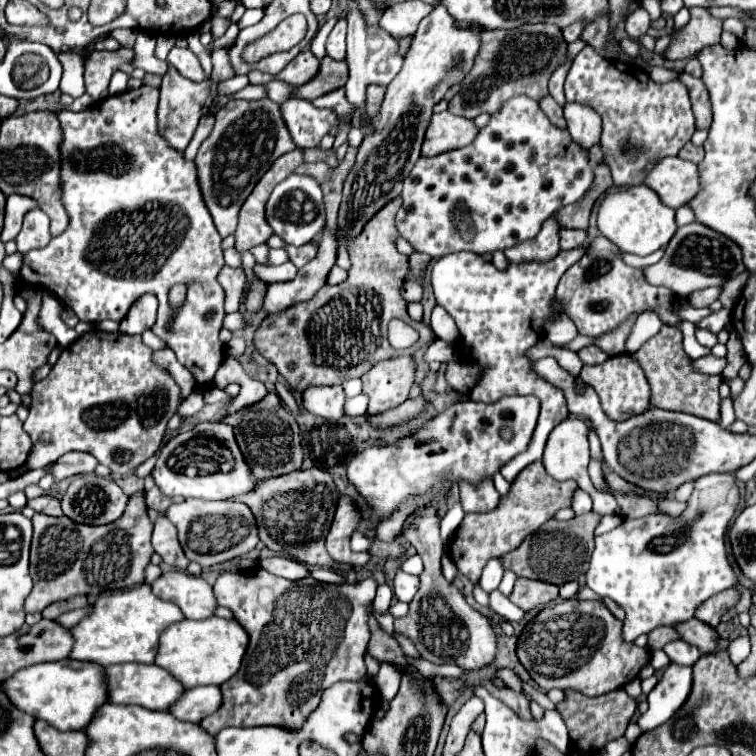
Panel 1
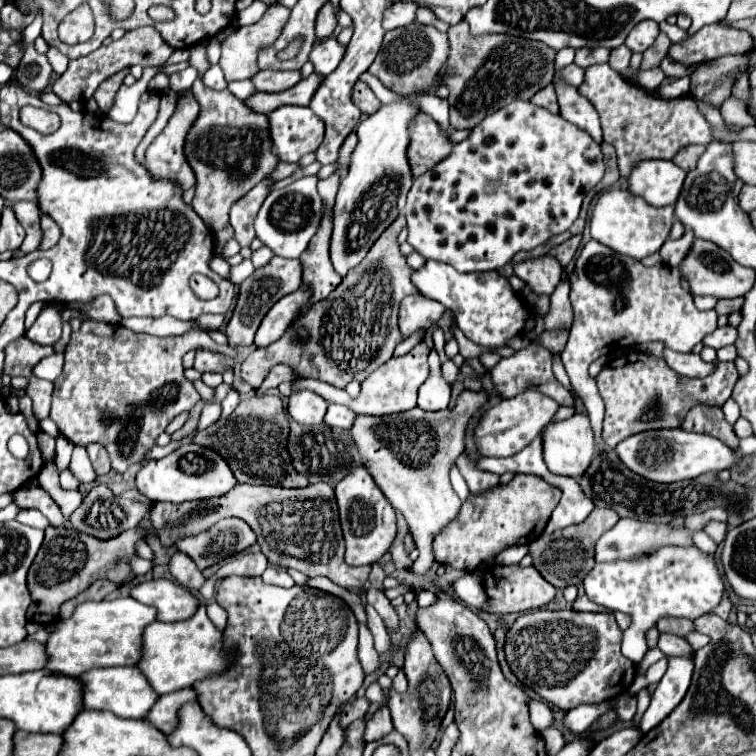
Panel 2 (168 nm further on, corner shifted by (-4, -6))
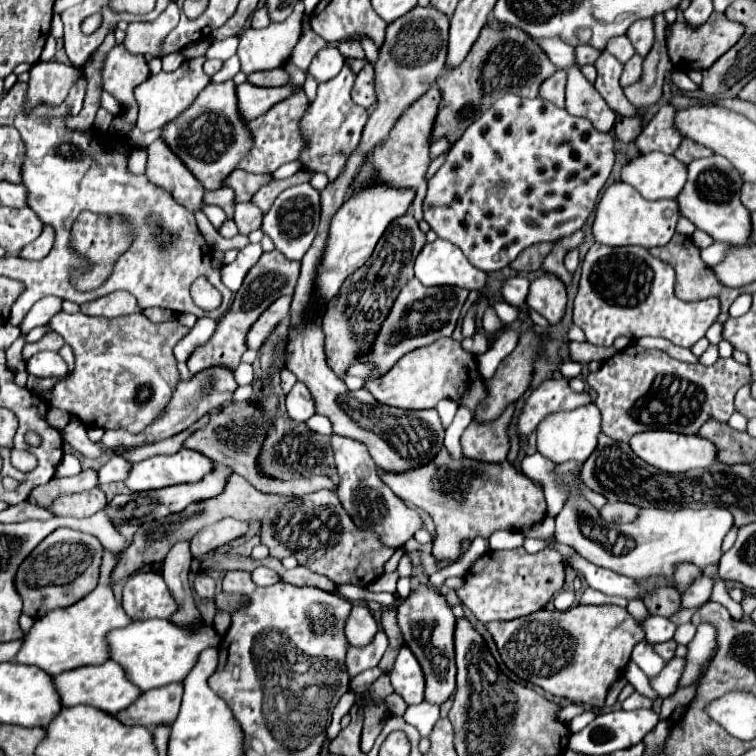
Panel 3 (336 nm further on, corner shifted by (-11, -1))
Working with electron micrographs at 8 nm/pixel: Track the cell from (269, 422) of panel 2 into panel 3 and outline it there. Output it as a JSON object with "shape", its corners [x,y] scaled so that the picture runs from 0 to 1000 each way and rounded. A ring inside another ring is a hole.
{"shape":[[[306,532],[306,537],[298,537],[292,545],[279,548],[276,558],[269,566],[250,574],[247,582],[242,585],[242,593],[261,595],[282,611],[292,611],[295,606],[300,606],[300,611],[306,611],[306,616],[311,616],[311,627],[327,632],[340,648],[345,648],[351,653],[372,653],[372,656],[398,659],[401,653],[411,653],[419,648],[440,648],[443,651],[446,643],[433,630],[419,630],[419,638],[409,638],[409,635],[364,638],[358,632],[348,632],[340,624],[337,606],[343,603],[343,590],[348,585],[348,569],[353,569],[353,563],[356,563],[356,558],[348,550],[351,550],[348,542],[332,542],[332,537],[327,537],[327,532]]]}

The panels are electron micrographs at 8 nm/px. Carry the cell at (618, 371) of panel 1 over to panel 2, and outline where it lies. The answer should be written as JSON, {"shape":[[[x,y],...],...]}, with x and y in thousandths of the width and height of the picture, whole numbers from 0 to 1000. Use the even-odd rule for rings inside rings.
{"shape":[[[833,464],[823,472],[807,475],[788,499],[794,525],[802,536],[796,581],[804,591],[815,591],[815,586],[847,570],[897,565],[910,538],[918,538],[921,533],[955,536],[968,522],[974,504],[976,491],[971,480],[950,480],[942,496],[931,501],[910,501],[897,499],[897,493],[889,491],[876,475],[857,472],[847,464]]]}

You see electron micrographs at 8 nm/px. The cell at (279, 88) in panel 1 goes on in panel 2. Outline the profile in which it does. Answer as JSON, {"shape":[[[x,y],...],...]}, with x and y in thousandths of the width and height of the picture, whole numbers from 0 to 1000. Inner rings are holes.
{"shape":[[[307,107],[302,112],[302,118],[320,134],[325,134],[328,128],[333,128],[339,123],[339,115],[331,110],[331,107]]]}

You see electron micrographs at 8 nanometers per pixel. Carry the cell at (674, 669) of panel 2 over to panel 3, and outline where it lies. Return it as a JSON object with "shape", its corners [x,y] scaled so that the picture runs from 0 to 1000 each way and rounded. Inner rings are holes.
{"shape":[[[930,823],[922,828],[922,839],[919,844],[911,849],[911,862],[909,862],[909,881],[906,889],[898,899],[898,907],[909,907],[914,902],[919,902],[919,897],[925,894],[925,884],[927,878],[935,873],[935,868],[943,862],[946,857],[946,847],[948,836],[946,828],[940,823]]]}

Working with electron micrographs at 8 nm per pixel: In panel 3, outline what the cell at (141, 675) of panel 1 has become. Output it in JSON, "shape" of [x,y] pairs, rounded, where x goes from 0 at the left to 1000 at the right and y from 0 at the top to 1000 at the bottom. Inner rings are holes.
{"shape":[[[142,873],[139,878],[131,881],[104,881],[99,886],[86,886],[83,892],[75,892],[70,897],[70,907],[78,918],[81,934],[102,934],[102,931],[115,931],[123,937],[131,937],[142,944],[152,944],[163,937],[168,937],[173,929],[179,929],[179,923],[184,923],[181,907],[176,907],[168,897],[160,881],[155,881],[155,876]]]}

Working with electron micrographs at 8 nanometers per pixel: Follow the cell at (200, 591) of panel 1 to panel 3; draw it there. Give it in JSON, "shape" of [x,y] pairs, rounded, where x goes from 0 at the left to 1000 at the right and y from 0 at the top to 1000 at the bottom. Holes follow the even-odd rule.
{"shape":[[[200,754],[179,757],[168,765],[160,799],[173,820],[224,817],[234,807],[213,759]]]}

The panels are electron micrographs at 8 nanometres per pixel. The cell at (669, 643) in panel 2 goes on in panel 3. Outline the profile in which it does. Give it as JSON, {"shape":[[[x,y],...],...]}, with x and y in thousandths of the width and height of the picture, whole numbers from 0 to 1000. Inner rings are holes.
{"shape":[[[858,812],[856,817],[851,817],[845,823],[845,828],[851,831],[853,847],[861,854],[888,847],[890,839],[893,839],[893,831],[896,831],[885,817],[880,817],[880,815],[864,815],[864,812]]]}

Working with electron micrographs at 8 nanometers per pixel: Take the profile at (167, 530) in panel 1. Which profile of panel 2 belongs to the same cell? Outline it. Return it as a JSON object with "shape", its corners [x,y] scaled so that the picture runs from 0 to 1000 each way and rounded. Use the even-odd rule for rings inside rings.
{"shape":[[[235,726],[228,731],[225,745],[222,745],[222,753],[225,753],[228,763],[230,763],[238,774],[249,776],[251,782],[262,782],[265,774],[270,771],[267,755],[257,747],[257,742],[254,742],[249,734],[243,734],[243,731],[235,729]]]}

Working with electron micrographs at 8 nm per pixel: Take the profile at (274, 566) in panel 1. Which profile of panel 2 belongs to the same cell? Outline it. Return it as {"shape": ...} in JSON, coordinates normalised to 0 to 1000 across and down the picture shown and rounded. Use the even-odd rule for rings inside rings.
{"shape":[[[357,747],[349,758],[347,758],[347,766],[352,771],[360,771],[360,774],[373,774],[373,776],[386,776],[389,774],[389,766],[381,761],[378,753],[370,753],[370,750],[362,750]]]}

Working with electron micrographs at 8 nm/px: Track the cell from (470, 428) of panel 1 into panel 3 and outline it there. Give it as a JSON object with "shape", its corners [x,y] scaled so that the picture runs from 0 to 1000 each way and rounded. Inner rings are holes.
{"shape":[[[729,500],[721,503],[697,529],[689,550],[687,550],[687,571],[697,577],[708,569],[708,563],[731,545],[758,542],[771,534],[782,534],[779,519],[761,519],[753,513],[750,500]]]}

